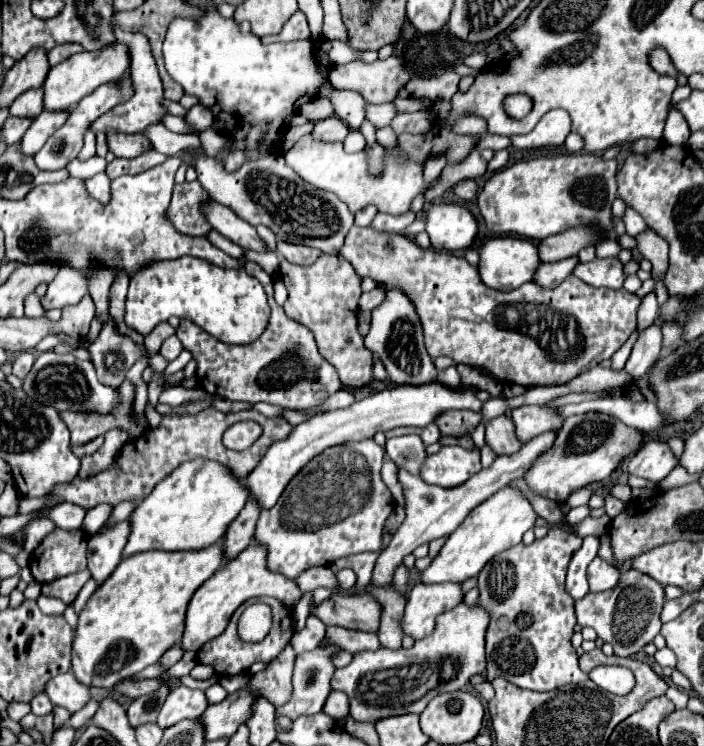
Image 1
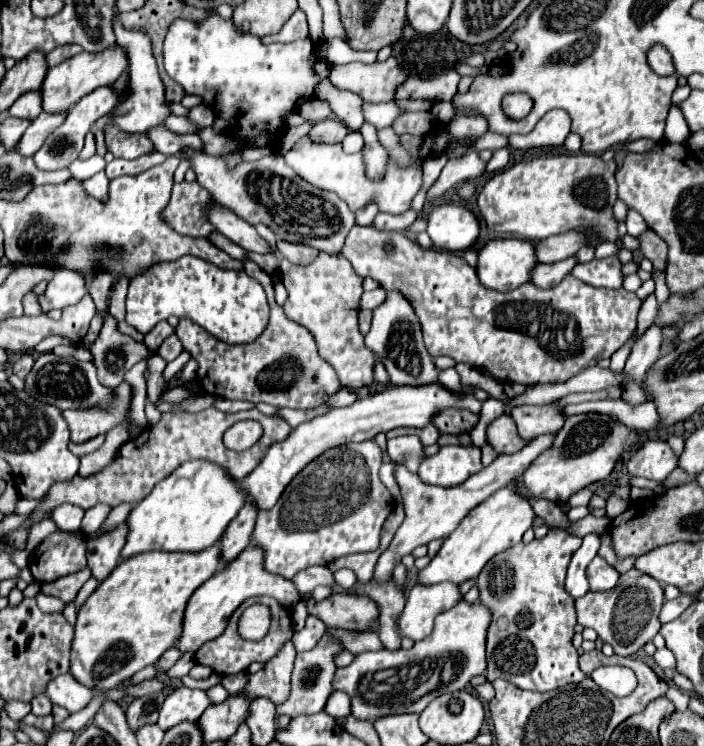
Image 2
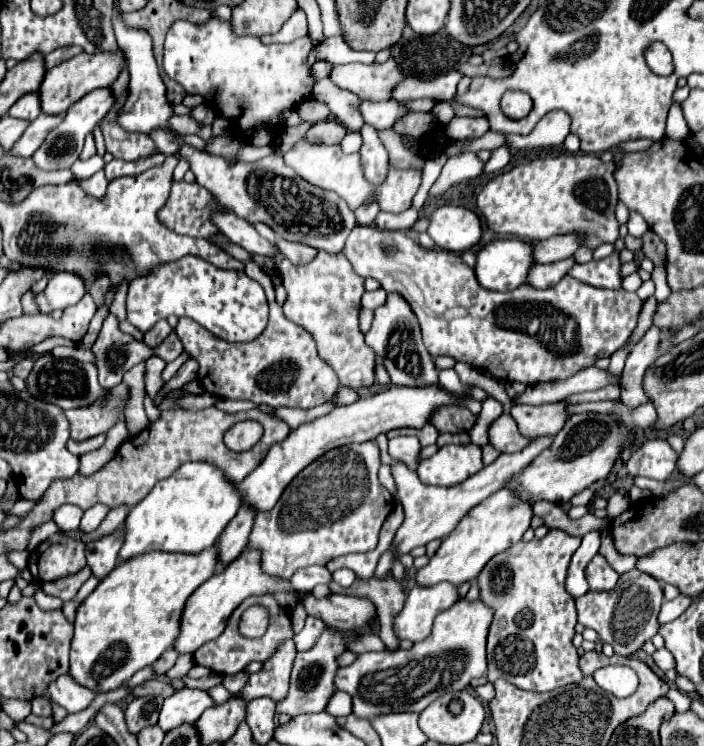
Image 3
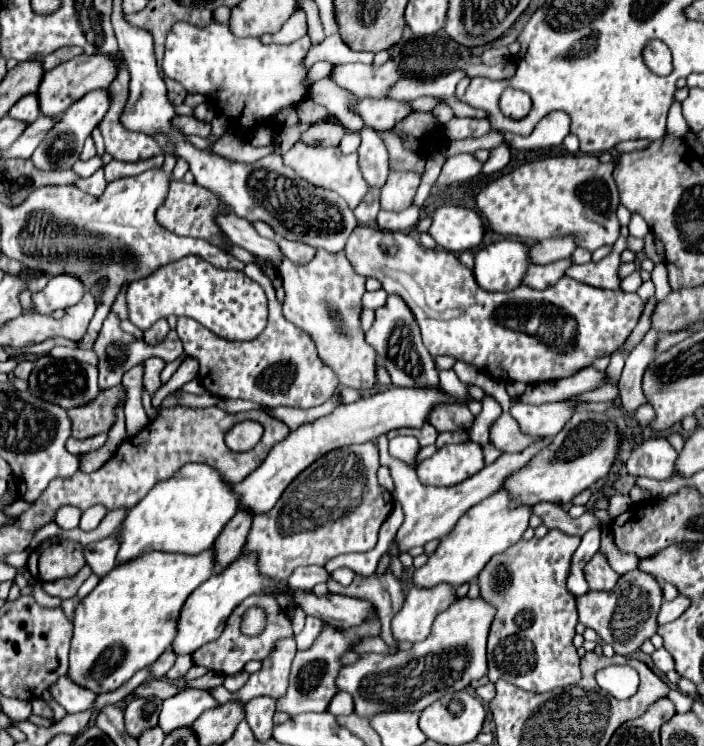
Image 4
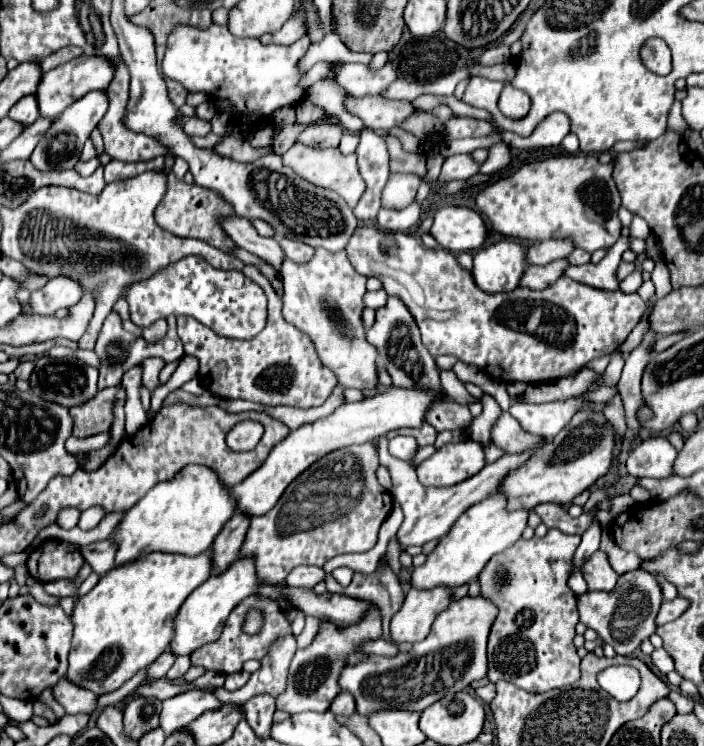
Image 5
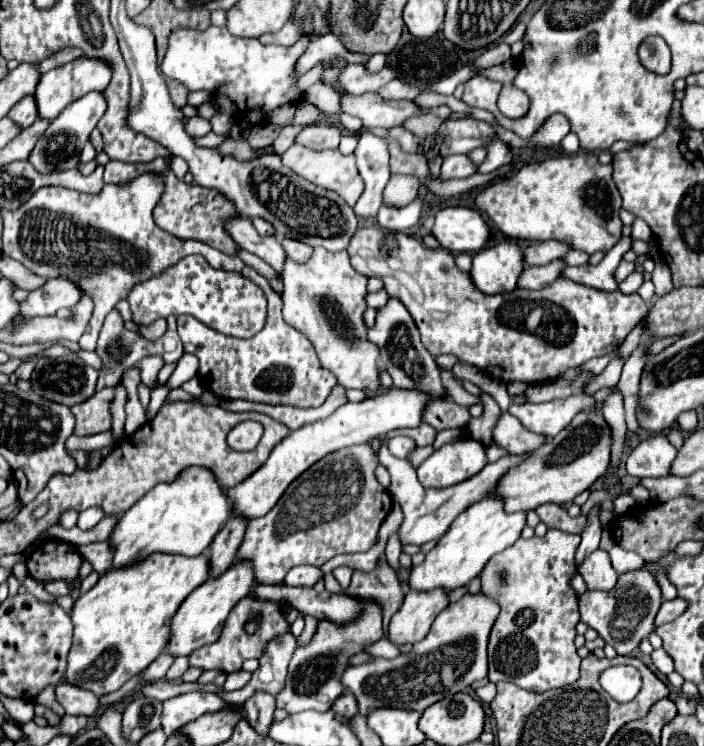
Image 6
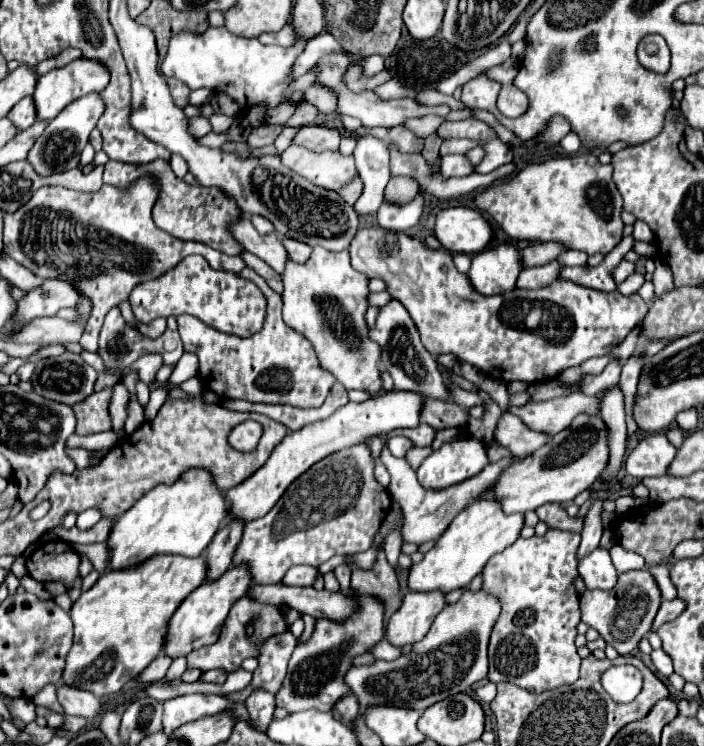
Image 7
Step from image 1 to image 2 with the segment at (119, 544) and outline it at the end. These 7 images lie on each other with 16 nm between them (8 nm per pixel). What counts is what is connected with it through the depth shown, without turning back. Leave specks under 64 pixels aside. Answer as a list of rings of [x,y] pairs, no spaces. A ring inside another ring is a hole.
[[[120,524],[116,530],[87,542],[87,566],[98,582],[102,582],[118,566],[120,548],[124,546],[124,532],[126,524]]]

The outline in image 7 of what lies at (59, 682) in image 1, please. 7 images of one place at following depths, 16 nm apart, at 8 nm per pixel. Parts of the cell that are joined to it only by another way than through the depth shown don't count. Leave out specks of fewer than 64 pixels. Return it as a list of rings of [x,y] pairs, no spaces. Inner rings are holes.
[[[60,686],[58,700],[68,716],[80,716],[80,718],[86,718],[88,722],[100,718],[102,700],[96,698],[92,692],[84,692],[70,686]]]

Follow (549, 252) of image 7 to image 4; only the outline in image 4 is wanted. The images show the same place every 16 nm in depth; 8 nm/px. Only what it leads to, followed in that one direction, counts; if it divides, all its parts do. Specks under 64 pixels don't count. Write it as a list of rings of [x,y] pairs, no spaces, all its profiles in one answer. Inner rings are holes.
[[[552,238],[542,240],[530,246],[530,262],[532,264],[550,264],[560,258],[568,258],[576,250],[576,242],[572,238]]]

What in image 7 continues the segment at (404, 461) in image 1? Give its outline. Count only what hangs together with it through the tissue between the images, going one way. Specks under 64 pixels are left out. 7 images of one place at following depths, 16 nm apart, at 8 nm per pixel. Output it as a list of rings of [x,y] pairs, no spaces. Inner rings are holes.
[[[392,436],[388,440],[388,450],[392,452],[392,456],[396,458],[404,458],[404,454],[408,452],[408,448],[412,448],[412,442],[406,436]]]

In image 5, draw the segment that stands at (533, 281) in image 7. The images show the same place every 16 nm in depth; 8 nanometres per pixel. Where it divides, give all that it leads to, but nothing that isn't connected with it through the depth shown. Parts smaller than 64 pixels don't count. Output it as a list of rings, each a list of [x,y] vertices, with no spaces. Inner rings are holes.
[[[556,260],[544,266],[528,266],[524,270],[524,276],[520,278],[520,286],[524,288],[532,288],[532,290],[542,290],[550,284],[554,284],[554,280],[558,280],[564,274],[564,268],[568,266],[566,260]]]

